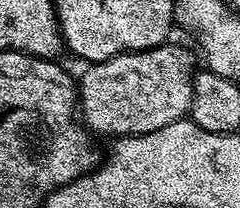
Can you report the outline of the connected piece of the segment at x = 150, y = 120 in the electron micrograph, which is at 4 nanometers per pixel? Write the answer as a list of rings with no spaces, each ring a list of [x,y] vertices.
[[[172,42],[152,47],[149,51],[126,51],[123,55],[115,55],[101,63],[93,63],[84,76],[79,76],[78,111],[83,122],[93,132],[101,131],[104,135],[112,135],[111,137],[145,135],[189,114],[192,105],[192,80],[198,64],[192,60],[192,55],[186,48]]]

